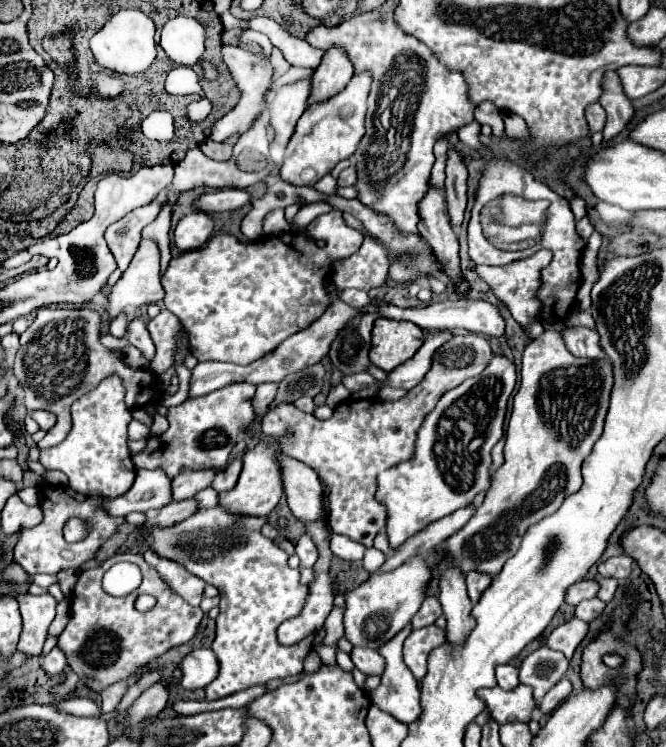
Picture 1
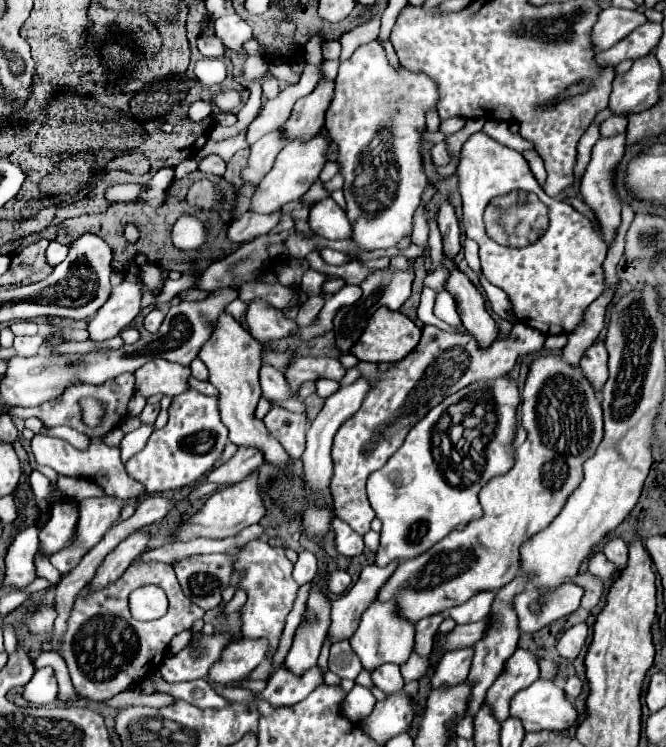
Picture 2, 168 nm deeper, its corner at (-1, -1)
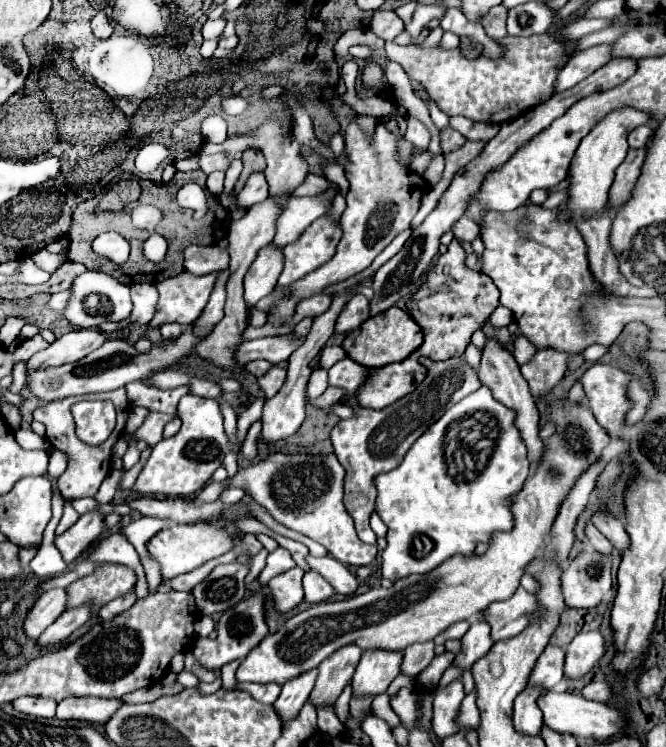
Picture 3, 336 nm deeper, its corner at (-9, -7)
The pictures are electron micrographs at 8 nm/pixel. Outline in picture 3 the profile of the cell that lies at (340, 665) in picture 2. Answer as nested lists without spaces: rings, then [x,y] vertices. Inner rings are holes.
[[[348,686],[344,692],[342,692],[342,696],[336,700],[336,714],[338,714],[338,718],[342,720],[342,724],[346,724],[346,720],[348,720],[348,702],[350,702],[350,696],[352,696],[352,688]]]

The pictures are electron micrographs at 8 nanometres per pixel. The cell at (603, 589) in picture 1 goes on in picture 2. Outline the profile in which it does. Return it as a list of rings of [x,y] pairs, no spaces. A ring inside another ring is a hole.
[[[596,552],[590,558],[590,574],[596,576],[596,578],[600,578],[602,582],[606,582],[608,578],[612,578],[616,572],[618,572],[618,568],[614,568],[614,564],[610,564],[602,552]]]

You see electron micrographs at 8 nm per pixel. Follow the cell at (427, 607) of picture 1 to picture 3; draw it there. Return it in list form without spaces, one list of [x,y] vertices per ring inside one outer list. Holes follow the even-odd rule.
[[[416,642],[410,644],[404,650],[404,658],[402,658],[402,668],[400,674],[404,676],[418,676],[434,658],[434,642]]]

